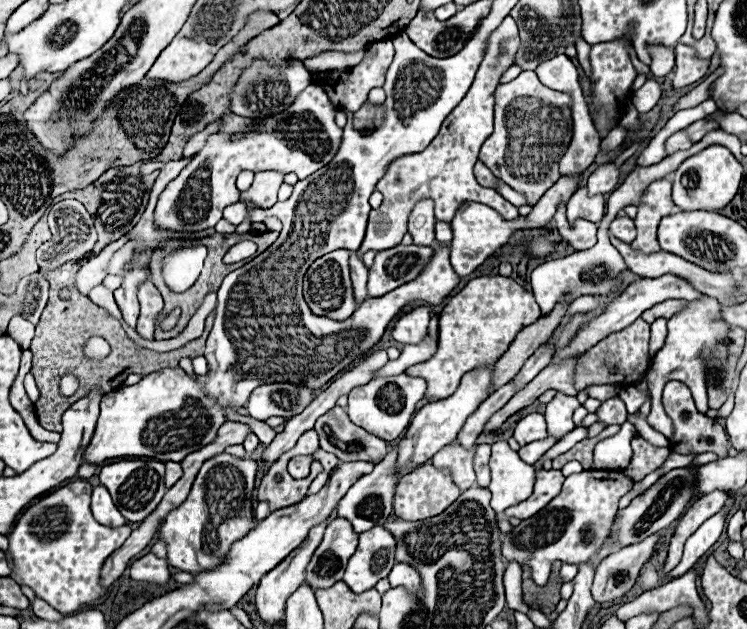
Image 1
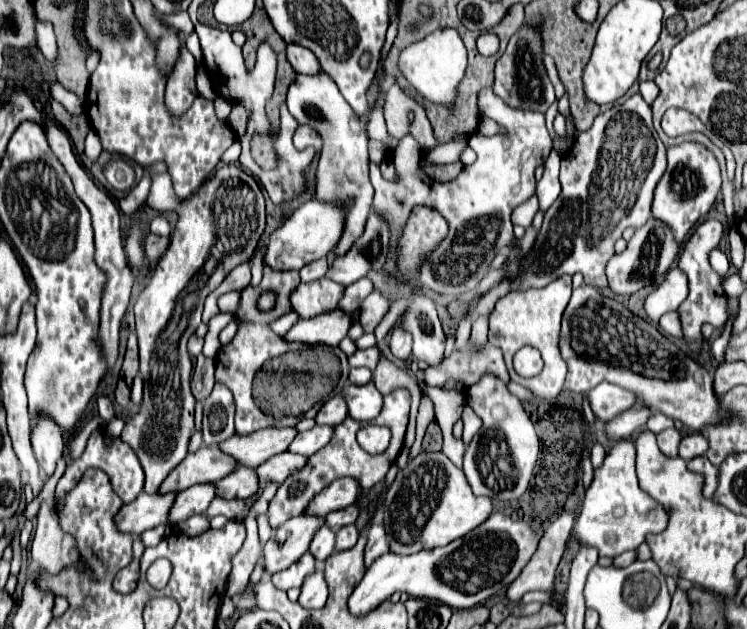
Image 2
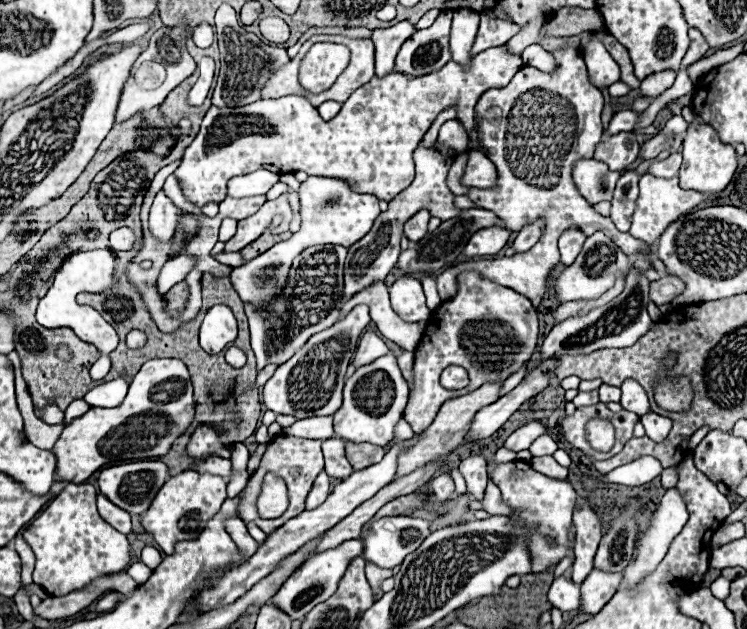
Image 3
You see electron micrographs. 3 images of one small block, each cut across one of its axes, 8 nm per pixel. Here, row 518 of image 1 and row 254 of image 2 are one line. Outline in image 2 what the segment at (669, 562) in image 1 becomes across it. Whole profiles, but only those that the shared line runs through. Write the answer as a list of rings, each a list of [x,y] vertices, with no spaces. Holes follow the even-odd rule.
[[[704,220],[702,224],[696,226],[694,234],[688,238],[688,242],[684,244],[680,258],[678,258],[678,268],[686,274],[688,278],[688,298],[680,304],[678,308],[678,316],[680,316],[680,324],[682,324],[682,332],[684,332],[684,340],[688,344],[688,348],[694,354],[702,352],[702,324],[710,322],[716,328],[724,326],[726,322],[726,292],[722,288],[722,278],[710,268],[708,264],[708,252],[718,248],[722,236],[726,234],[726,226],[718,220]]]

